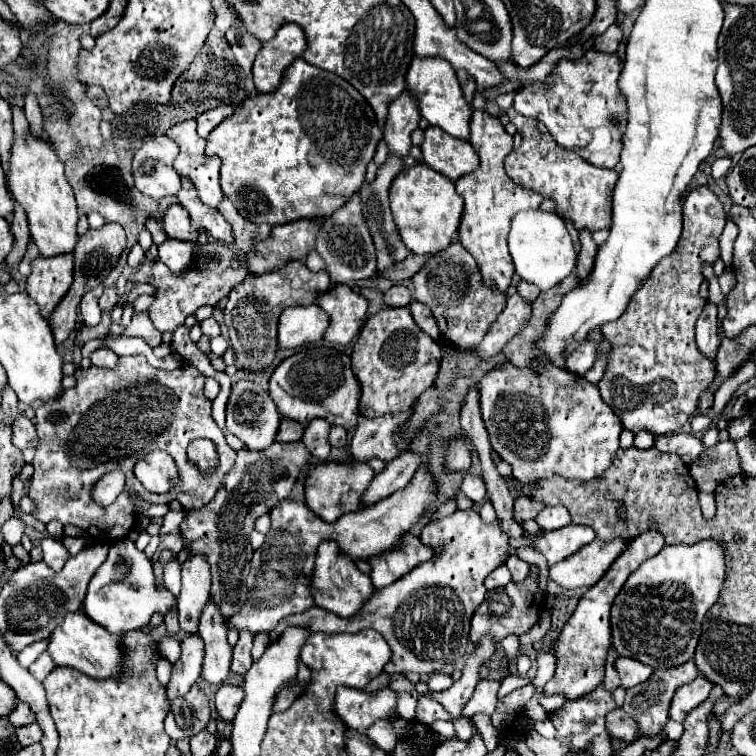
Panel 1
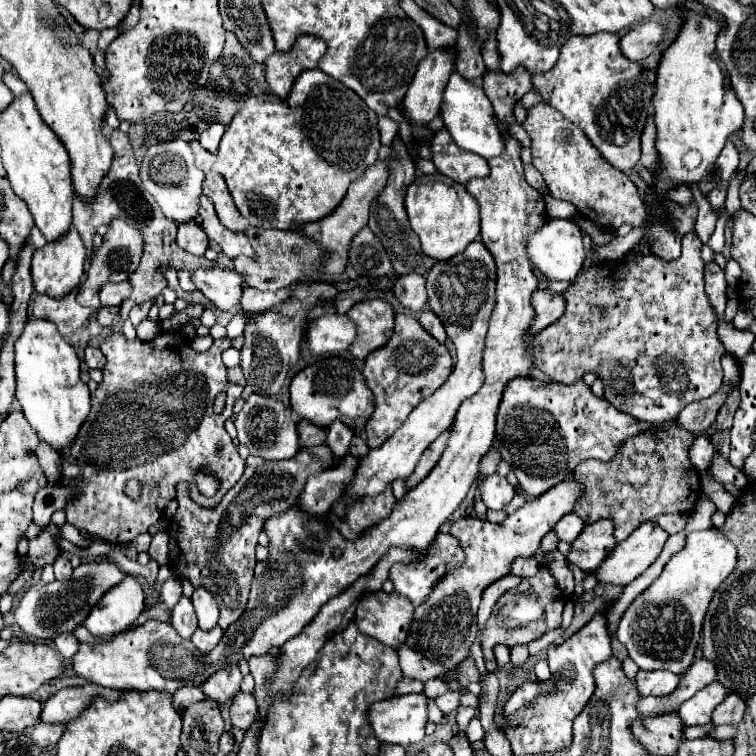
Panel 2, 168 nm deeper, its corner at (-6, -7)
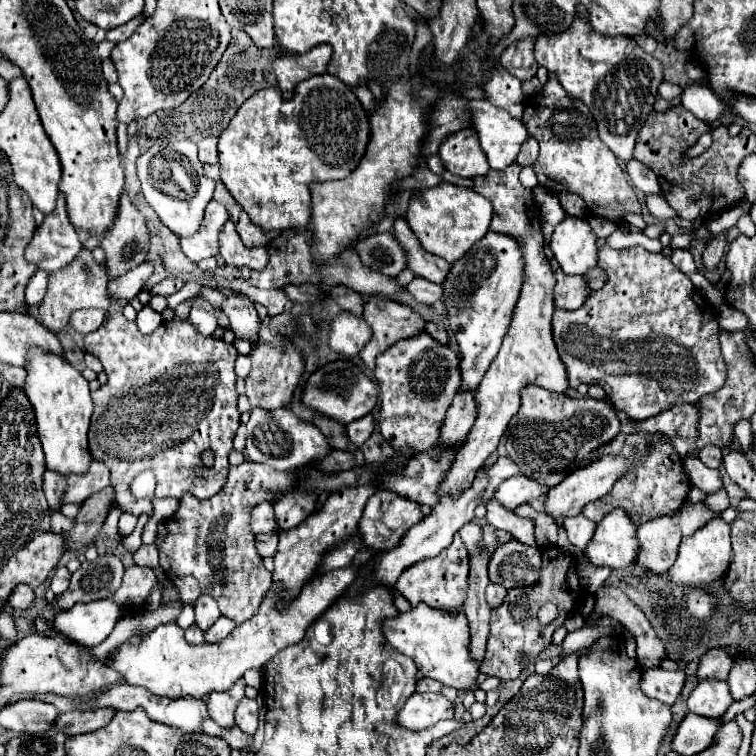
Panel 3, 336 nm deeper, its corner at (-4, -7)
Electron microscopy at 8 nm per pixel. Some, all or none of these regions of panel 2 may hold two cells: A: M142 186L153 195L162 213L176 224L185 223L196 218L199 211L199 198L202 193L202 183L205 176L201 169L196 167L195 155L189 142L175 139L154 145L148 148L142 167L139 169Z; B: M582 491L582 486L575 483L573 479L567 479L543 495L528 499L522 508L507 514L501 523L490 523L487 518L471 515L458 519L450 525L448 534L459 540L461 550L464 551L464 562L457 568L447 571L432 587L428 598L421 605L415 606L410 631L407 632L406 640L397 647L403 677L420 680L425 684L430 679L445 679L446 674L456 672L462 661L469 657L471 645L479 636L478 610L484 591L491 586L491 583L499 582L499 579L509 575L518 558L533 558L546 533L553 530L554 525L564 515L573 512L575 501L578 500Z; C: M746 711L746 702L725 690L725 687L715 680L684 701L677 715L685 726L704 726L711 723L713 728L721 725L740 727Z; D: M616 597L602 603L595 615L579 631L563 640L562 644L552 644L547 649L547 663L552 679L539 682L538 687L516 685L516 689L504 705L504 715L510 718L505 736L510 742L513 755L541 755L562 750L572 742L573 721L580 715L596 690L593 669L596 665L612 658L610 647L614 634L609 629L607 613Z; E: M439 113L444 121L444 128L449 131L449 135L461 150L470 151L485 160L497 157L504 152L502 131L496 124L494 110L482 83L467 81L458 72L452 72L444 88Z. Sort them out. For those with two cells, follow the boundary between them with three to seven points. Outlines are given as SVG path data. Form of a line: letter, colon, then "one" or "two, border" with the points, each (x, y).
A: one
B: one
C: two, border (729, 692), (711, 712), (710, 722)
D: one
E: one

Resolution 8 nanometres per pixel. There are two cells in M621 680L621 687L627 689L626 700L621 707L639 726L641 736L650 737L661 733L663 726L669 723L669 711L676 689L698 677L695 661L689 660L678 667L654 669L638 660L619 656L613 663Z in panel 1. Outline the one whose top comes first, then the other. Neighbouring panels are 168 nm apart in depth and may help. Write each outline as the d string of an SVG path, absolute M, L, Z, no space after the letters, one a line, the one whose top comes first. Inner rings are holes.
M619 656L613 663L621 680L621 687L624 689L633 688L649 680L655 669L638 660Z
M689 660L678 667L662 670L655 669L648 681L627 689L626 700L621 707L639 726L641 736L650 737L661 733L663 726L669 723L669 711L676 689L688 684L698 677L699 671L695 661Z

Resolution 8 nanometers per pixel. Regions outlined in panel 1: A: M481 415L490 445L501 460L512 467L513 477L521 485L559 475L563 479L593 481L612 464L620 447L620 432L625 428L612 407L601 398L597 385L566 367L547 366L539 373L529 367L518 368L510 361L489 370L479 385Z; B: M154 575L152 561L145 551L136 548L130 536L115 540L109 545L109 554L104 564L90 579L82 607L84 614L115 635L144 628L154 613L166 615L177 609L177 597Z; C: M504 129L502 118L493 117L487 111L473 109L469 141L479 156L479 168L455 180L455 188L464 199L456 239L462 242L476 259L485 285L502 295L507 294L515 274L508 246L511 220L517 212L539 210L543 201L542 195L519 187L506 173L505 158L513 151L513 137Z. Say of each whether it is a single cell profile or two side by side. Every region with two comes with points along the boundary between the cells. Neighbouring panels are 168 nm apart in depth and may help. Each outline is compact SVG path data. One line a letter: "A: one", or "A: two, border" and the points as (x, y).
A: one
B: one
C: one

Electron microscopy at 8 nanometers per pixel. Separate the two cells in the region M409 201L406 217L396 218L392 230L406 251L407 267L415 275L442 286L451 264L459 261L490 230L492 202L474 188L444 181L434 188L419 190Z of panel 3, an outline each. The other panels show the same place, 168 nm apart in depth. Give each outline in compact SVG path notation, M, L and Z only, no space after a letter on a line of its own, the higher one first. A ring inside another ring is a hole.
M450 182L439 183L434 188L419 190L409 200L405 221L425 251L442 257L448 263L456 263L477 241L490 230L493 206L486 197Z
M398 217L395 220L392 230L406 251L407 267L415 275L442 286L450 274L451 263L448 263L442 257L431 255L431 253L425 251L417 237L412 234L405 218Z

